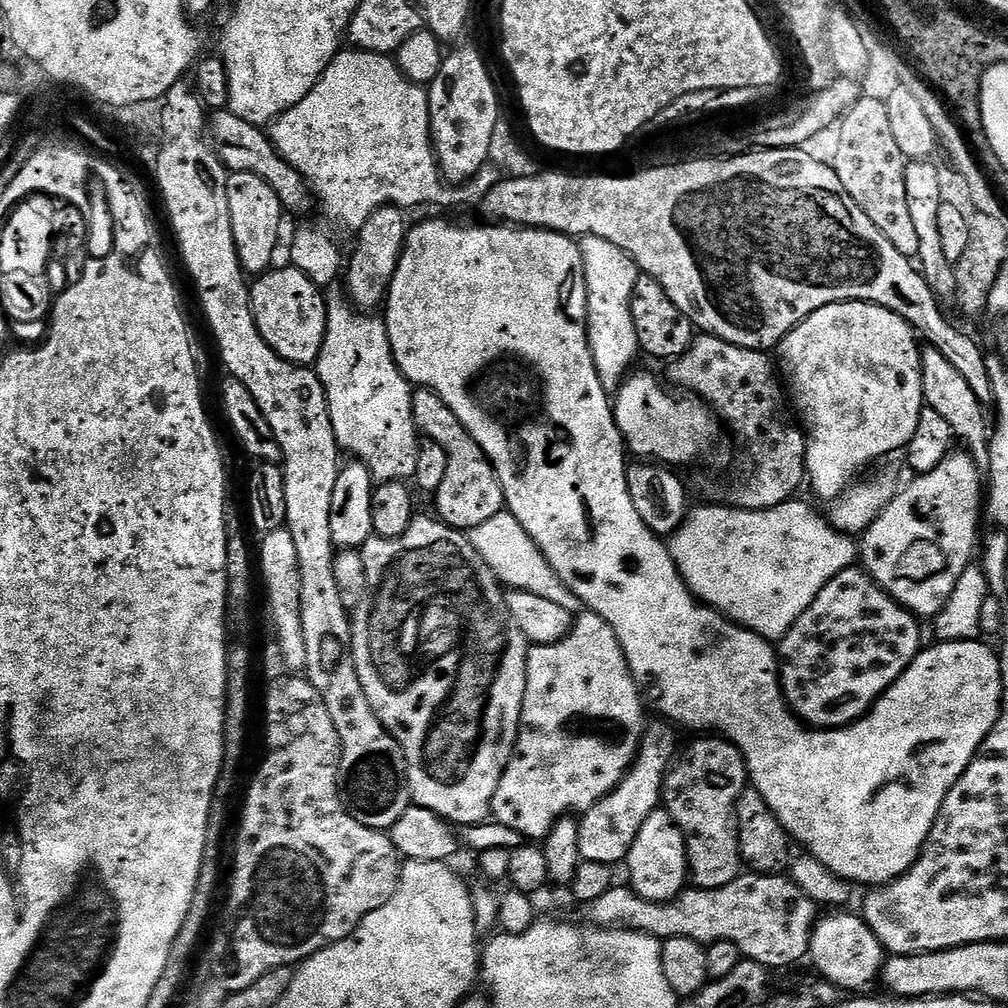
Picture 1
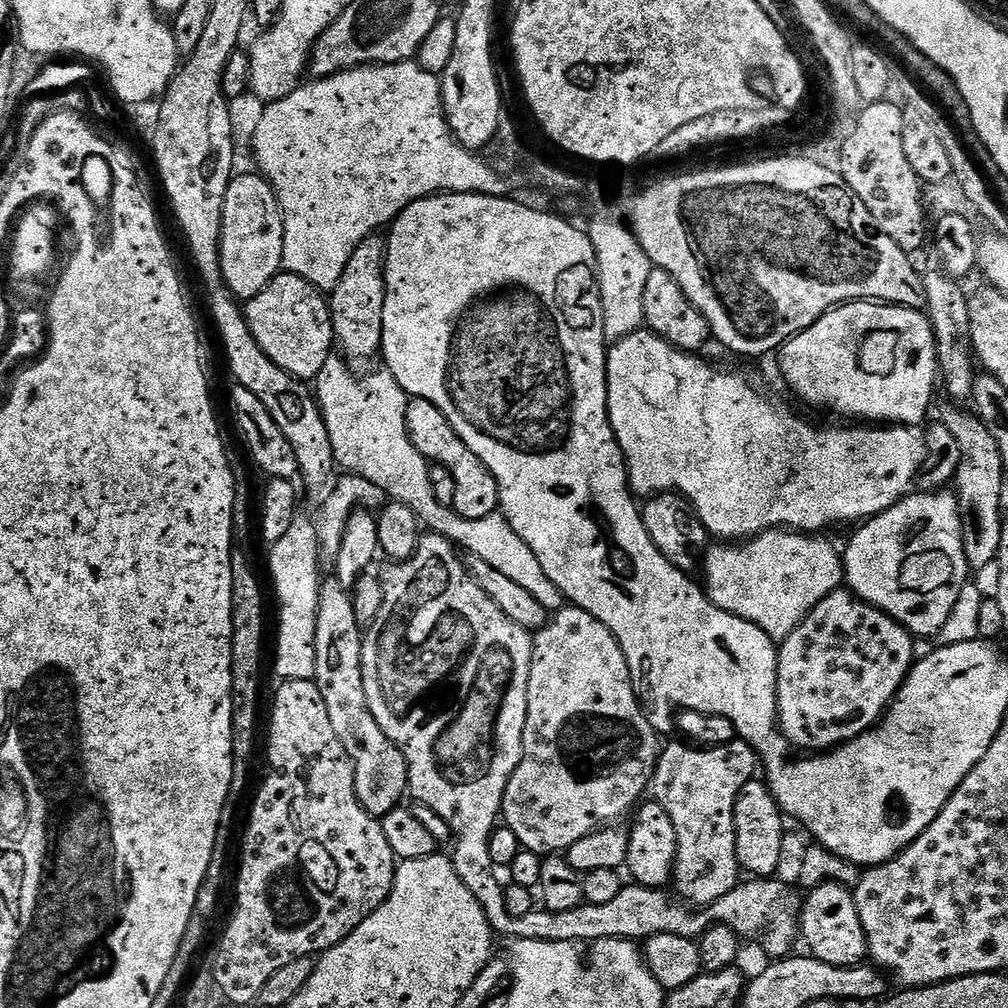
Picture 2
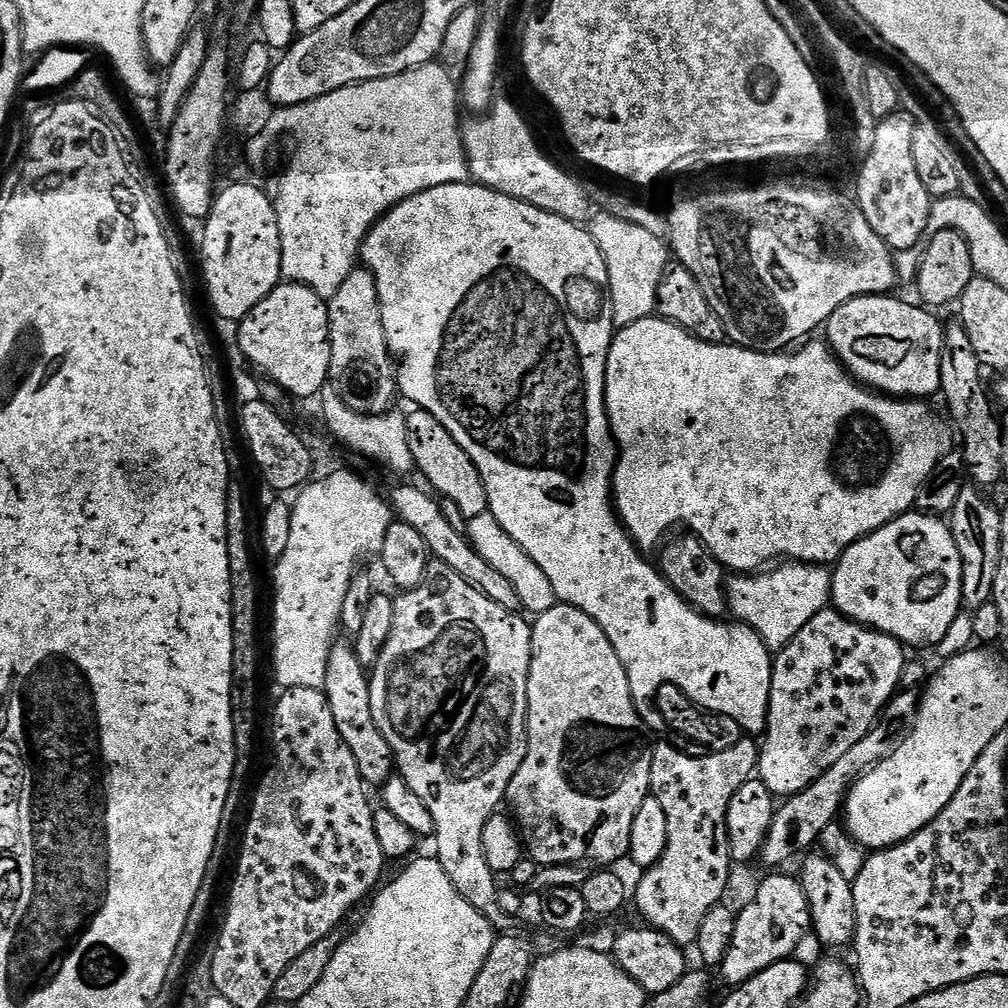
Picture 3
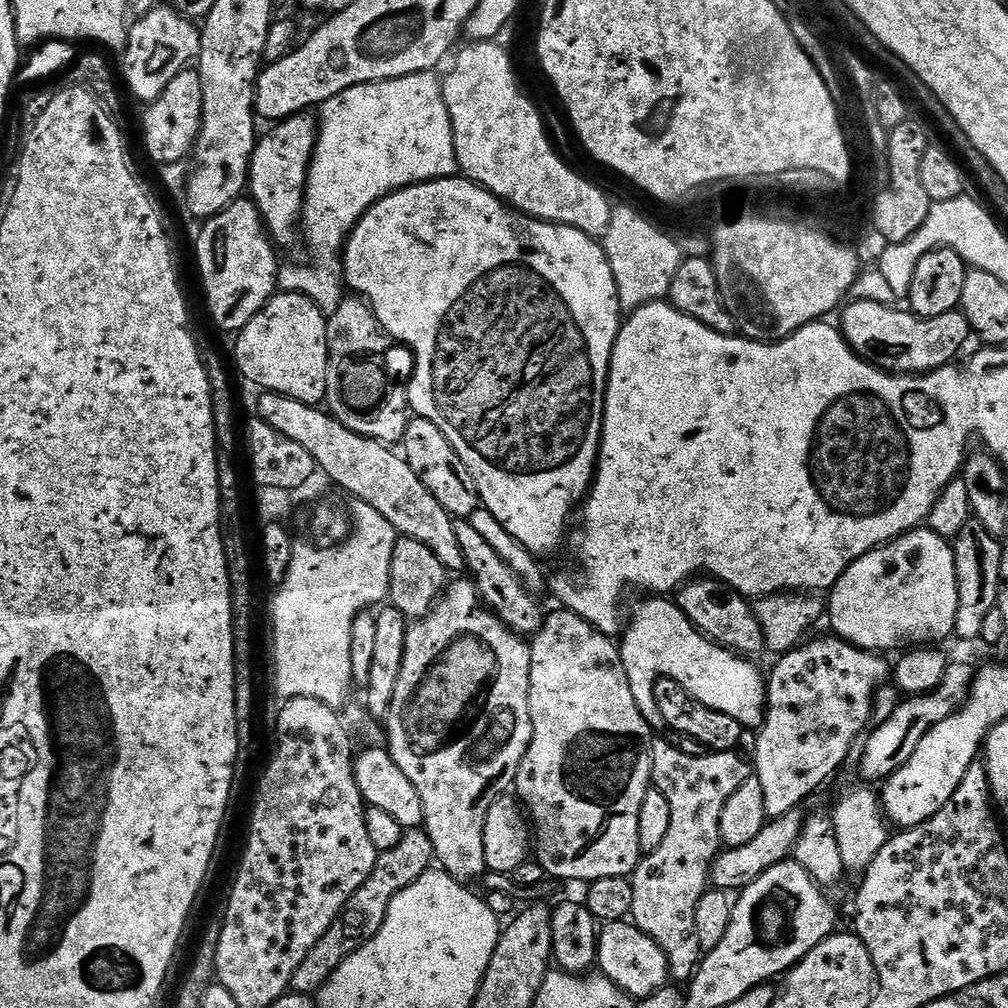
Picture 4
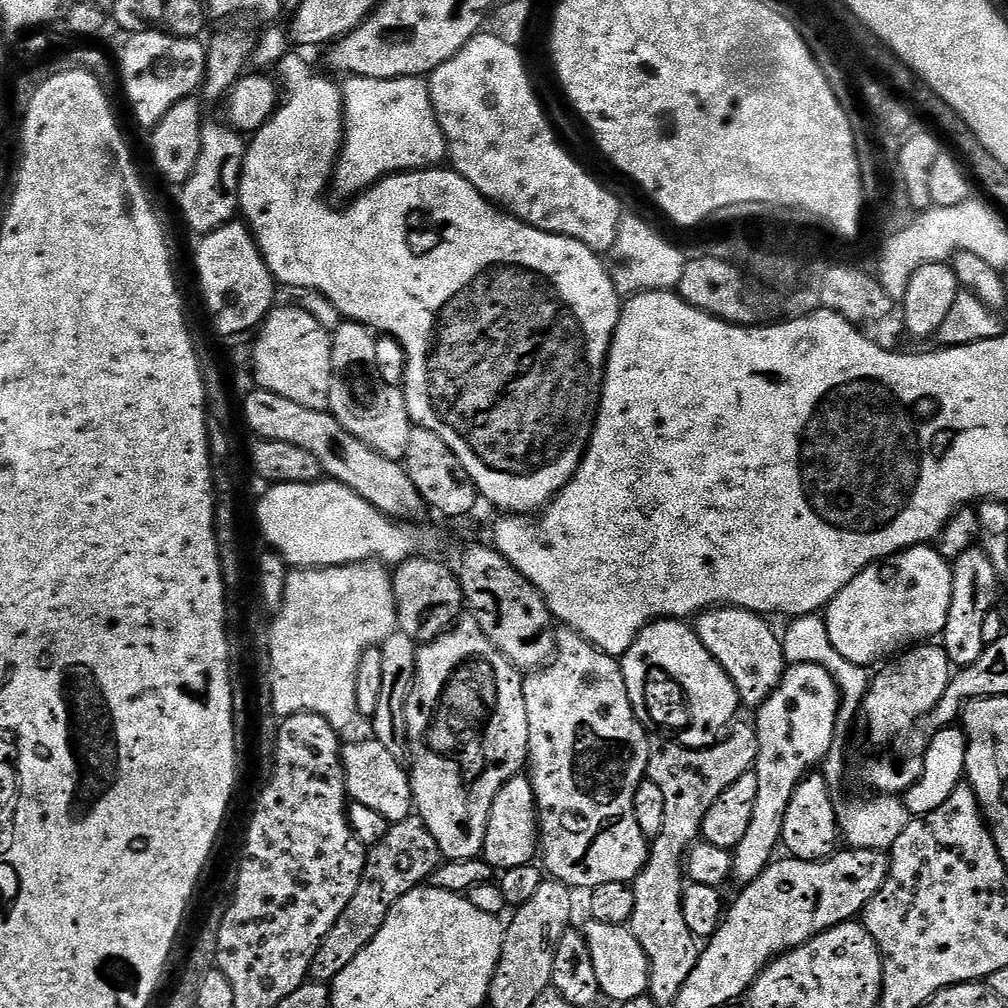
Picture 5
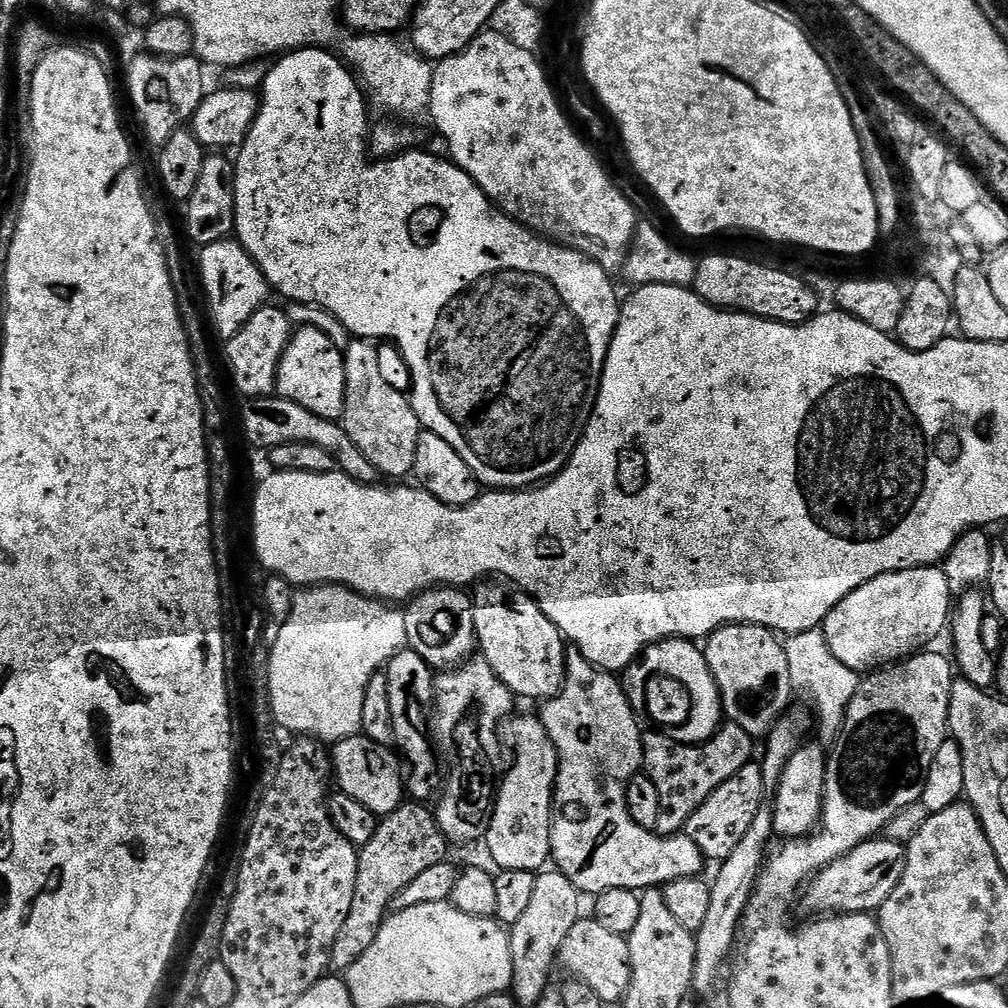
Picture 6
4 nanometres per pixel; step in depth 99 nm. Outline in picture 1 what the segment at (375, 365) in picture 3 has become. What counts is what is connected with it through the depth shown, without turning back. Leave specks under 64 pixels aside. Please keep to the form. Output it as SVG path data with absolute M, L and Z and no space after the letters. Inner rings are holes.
M387 204L384 208L374 210L370 218L366 218L366 226L355 237L356 253L346 260L346 274L348 270L348 292L353 305L364 310L376 310L376 307L385 303L388 287L392 284L392 279L396 273L396 267L400 261L400 253L404 250L404 239L408 237L409 221L404 221L405 209L396 207L395 204Z

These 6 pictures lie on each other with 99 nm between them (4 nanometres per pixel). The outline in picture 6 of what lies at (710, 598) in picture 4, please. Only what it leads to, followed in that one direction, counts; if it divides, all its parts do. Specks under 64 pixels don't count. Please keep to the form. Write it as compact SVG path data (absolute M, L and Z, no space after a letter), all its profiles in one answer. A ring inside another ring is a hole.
M728 624L707 637L704 657L718 682L724 716L753 738L766 738L793 707L789 663L781 637L757 624Z

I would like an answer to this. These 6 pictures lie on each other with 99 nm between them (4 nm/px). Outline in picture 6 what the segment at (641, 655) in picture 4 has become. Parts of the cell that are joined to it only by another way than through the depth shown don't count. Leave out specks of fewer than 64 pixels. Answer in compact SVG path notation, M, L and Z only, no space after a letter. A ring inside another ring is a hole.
M681 638L679 640L660 640L656 644L649 644L644 649L642 659L633 664L626 672L628 700L638 714L647 713L646 686L648 676L652 673L660 673L677 679L683 686L686 686L692 699L692 712L689 720L671 729L672 737L680 744L702 744L705 740L709 740L722 723L724 704L720 701L718 682L714 682L714 674L710 674L710 666L704 657L703 647L699 643Z

